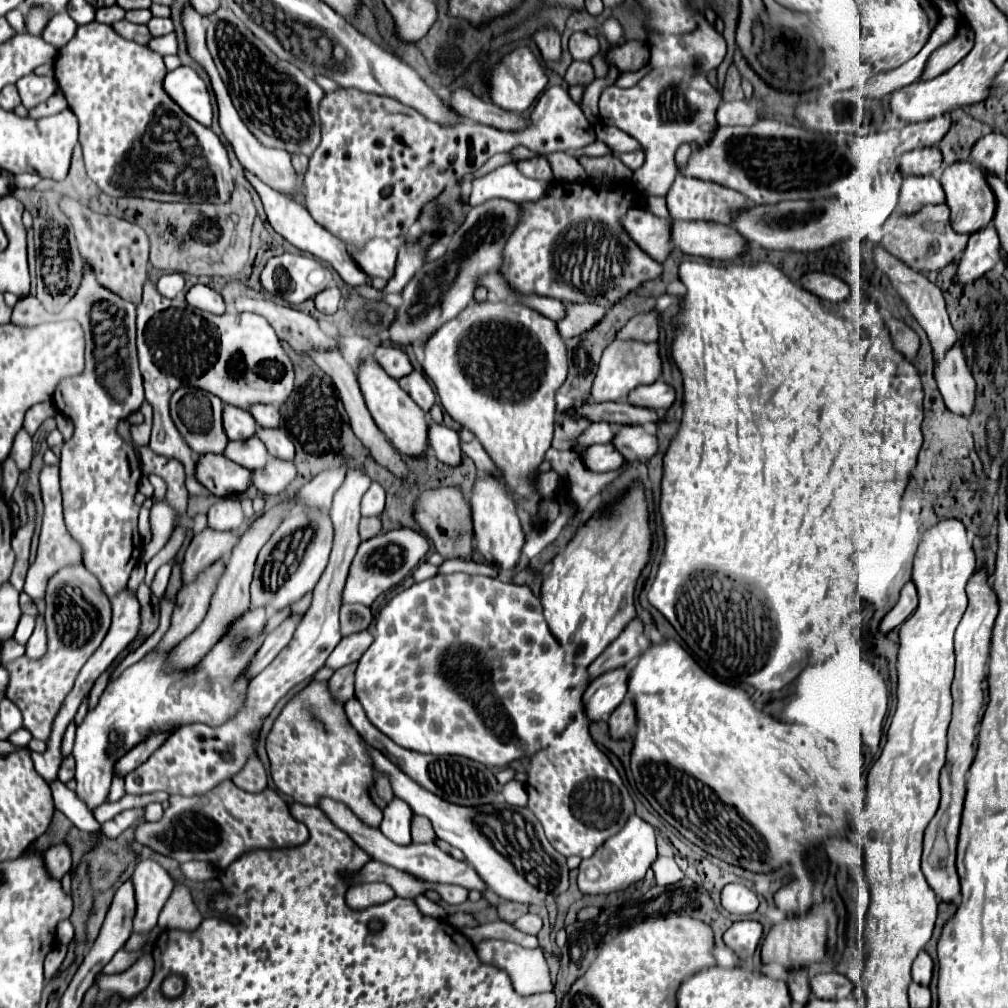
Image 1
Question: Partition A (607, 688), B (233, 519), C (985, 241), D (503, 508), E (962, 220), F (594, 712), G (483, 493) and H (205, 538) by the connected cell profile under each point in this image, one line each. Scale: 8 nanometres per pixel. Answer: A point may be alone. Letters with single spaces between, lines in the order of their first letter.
A F
B
C
D G
E
H

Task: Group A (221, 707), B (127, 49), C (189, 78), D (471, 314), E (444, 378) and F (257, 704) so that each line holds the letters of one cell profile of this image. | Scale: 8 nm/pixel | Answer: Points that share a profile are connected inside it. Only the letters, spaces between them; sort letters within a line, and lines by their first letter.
A
B
C
D E
F

